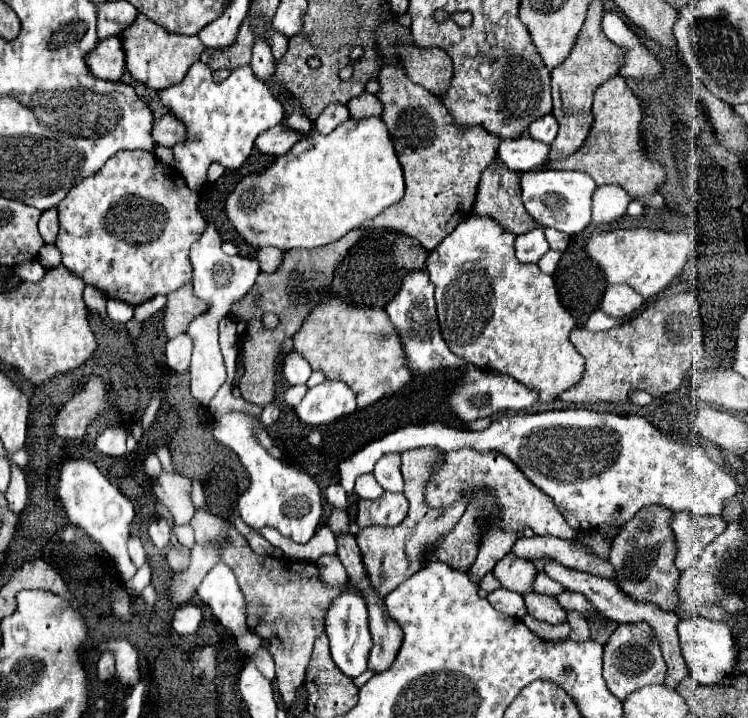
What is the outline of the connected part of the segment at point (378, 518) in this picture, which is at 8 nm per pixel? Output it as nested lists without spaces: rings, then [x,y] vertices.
[[[384,492],[376,500],[358,502],[356,524],[364,526],[396,526],[408,514],[408,500],[404,492]]]

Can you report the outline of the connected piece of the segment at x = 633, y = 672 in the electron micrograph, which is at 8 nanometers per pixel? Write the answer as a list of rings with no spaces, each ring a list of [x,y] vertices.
[[[620,624],[614,634],[610,636],[608,644],[604,646],[604,680],[608,690],[626,700],[632,692],[650,686],[650,684],[664,684],[666,680],[666,662],[660,654],[660,646],[652,634],[648,624]]]

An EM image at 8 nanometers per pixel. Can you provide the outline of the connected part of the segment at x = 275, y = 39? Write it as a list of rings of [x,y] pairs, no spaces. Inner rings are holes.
[[[268,24],[268,42],[272,44],[272,50],[274,50],[274,56],[276,56],[276,60],[280,60],[280,58],[284,56],[284,52],[286,52],[288,38],[284,38],[284,36],[276,34],[276,30],[274,30],[274,28]]]

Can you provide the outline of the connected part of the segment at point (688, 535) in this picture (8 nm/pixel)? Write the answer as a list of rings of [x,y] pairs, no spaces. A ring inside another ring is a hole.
[[[674,512],[672,524],[676,524],[676,568],[692,568],[706,546],[716,540],[726,530],[726,520],[722,516],[698,516],[690,512]]]

